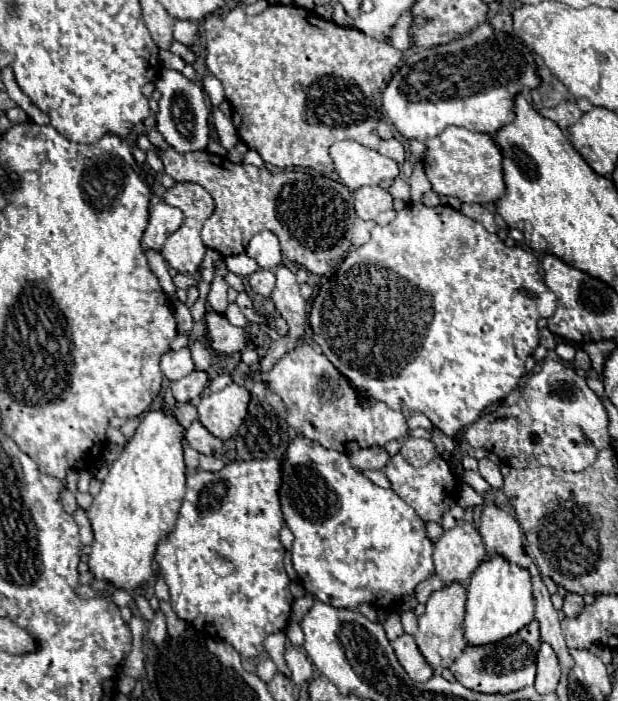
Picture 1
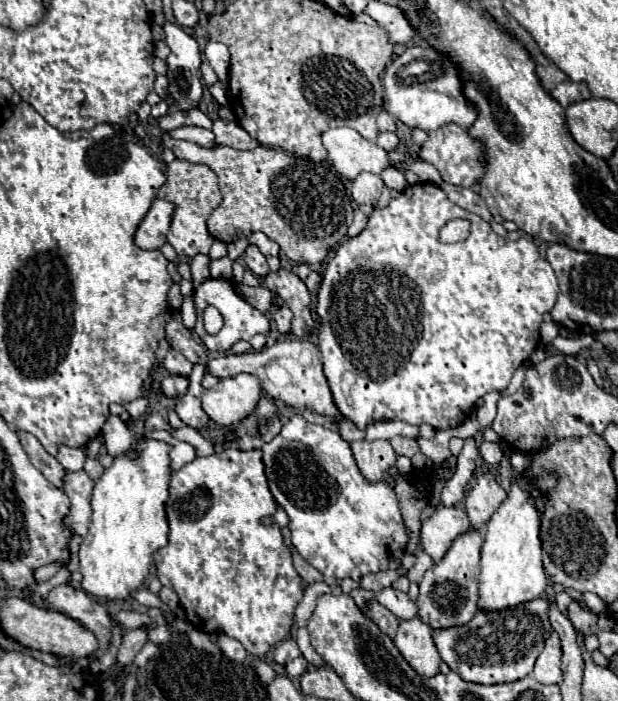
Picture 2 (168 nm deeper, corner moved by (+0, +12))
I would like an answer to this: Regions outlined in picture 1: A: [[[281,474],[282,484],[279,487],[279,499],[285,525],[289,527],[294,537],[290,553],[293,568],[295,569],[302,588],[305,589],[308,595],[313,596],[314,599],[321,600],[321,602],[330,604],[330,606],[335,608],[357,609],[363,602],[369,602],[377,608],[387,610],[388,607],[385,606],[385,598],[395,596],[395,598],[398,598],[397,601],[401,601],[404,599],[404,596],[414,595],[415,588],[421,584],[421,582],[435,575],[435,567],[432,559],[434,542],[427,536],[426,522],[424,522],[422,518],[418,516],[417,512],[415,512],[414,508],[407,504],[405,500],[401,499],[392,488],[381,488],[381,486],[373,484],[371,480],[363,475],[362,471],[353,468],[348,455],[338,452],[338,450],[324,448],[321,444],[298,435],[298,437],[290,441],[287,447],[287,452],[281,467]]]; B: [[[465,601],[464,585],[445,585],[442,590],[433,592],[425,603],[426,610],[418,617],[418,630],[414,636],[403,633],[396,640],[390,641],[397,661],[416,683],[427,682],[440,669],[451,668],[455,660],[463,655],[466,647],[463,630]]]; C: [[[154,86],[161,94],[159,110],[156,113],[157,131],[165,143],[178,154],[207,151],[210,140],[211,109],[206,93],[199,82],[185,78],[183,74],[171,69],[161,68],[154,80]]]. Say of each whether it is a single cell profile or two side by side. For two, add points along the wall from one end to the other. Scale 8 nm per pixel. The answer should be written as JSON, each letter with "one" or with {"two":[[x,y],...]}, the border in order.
{"A":"one","B":{"two":[[414,636],[414,643],[419,653],[434,672]]},"C":"one"}

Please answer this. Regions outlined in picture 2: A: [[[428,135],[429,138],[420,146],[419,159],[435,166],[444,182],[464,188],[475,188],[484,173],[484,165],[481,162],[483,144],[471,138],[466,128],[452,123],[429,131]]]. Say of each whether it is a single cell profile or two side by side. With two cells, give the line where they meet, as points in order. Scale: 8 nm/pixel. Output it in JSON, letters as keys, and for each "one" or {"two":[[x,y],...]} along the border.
{"A":"one"}

